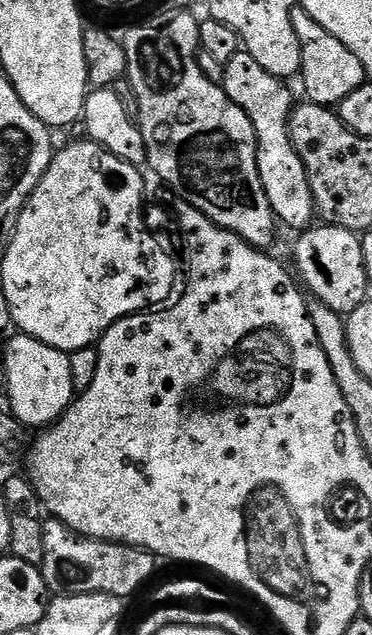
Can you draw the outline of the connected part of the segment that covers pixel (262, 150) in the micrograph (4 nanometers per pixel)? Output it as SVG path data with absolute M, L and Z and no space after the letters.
M245 51L234 53L225 62L221 84L229 99L233 99L233 103L237 103L237 107L241 107L253 123L257 143L257 175L261 175L261 187L265 191L265 199L269 199L269 207L282 224L284 221L296 231L307 229L316 216L315 200L311 195L309 177L287 130L293 100L290 91L283 86L286 84L280 78L269 75L269 71L265 71L265 67L261 67L261 63Z

